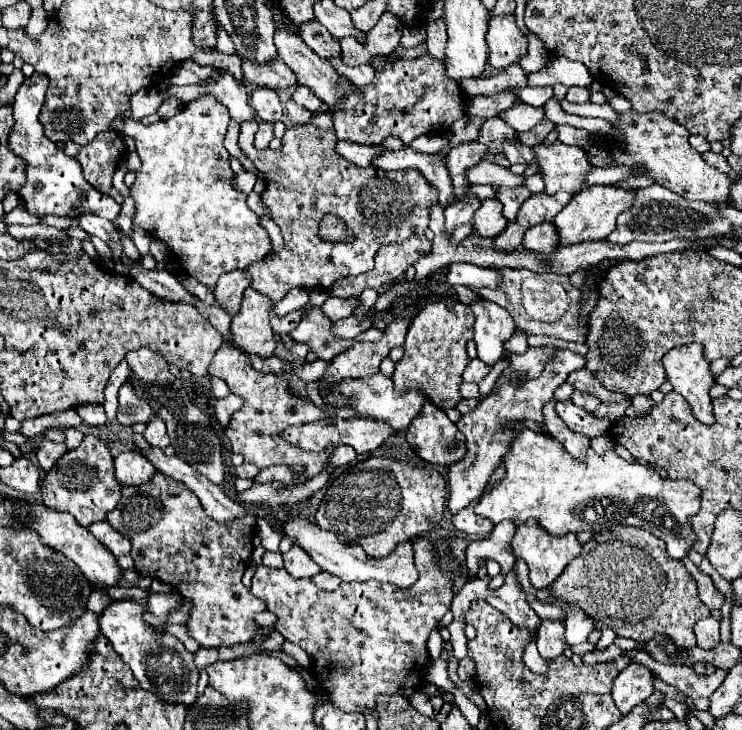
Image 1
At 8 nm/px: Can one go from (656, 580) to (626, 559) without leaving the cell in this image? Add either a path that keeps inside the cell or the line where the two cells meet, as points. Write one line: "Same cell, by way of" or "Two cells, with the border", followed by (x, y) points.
Same cell, by way of (651, 582)

